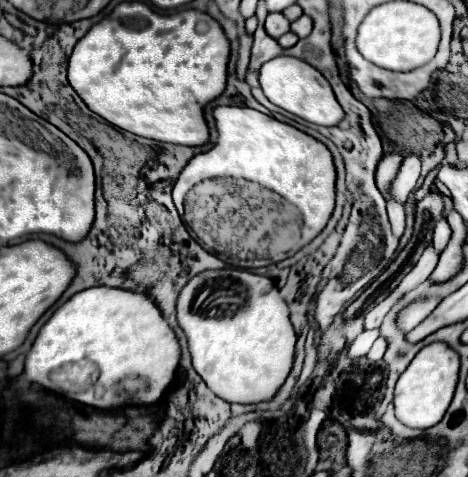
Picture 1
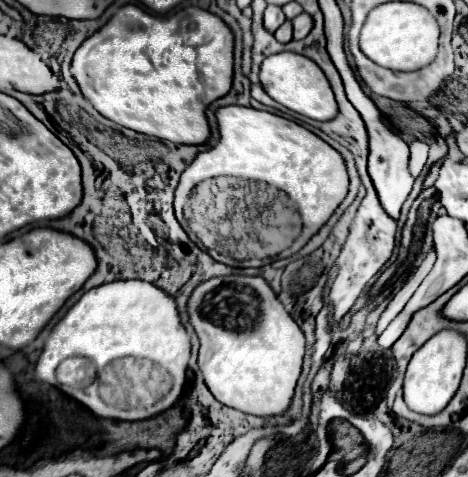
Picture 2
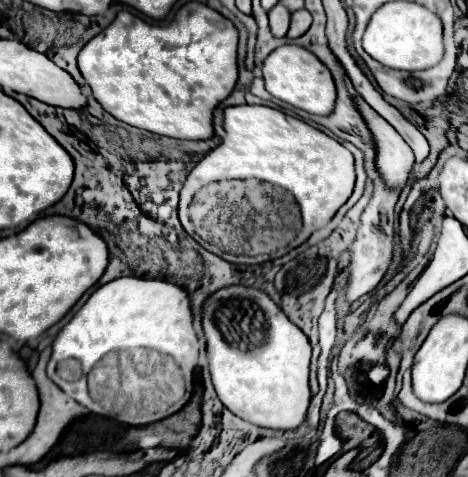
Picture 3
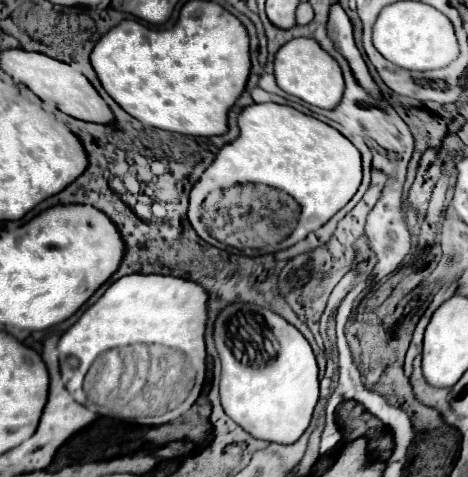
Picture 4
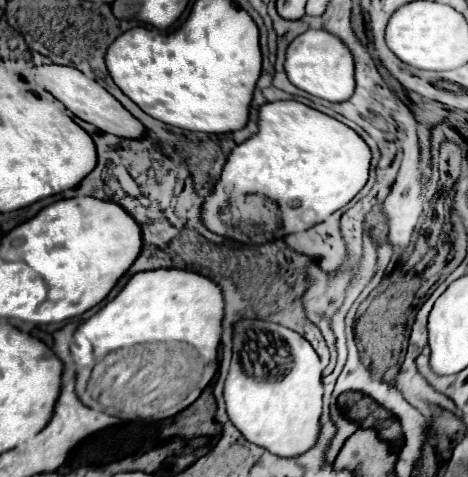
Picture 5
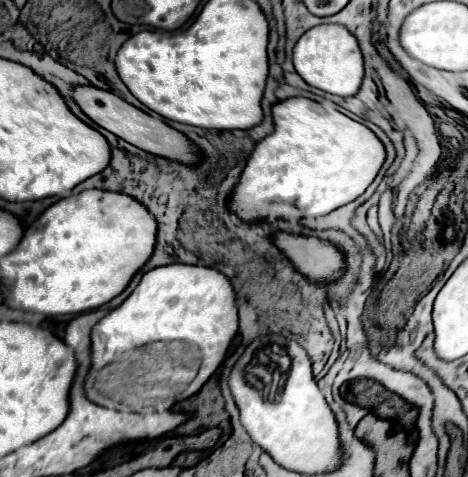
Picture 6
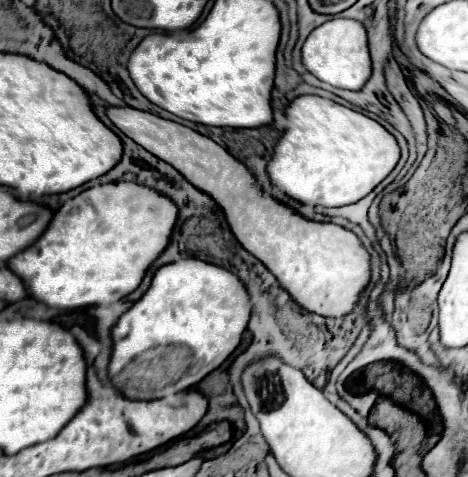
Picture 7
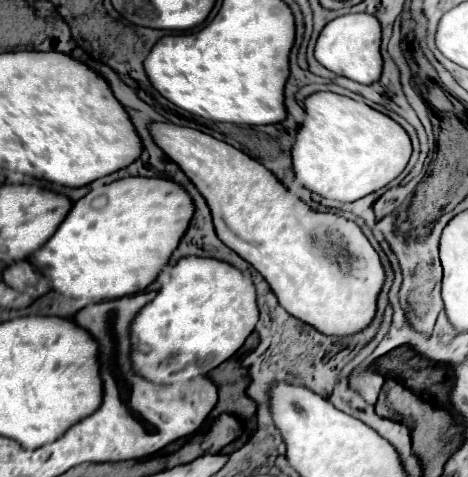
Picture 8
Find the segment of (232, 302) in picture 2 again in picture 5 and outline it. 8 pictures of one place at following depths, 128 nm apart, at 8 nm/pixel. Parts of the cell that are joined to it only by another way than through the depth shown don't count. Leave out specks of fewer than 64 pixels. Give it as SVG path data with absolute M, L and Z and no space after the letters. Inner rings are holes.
M266 320L234 324L234 354L224 384L230 422L252 444L276 456L298 456L316 444L322 412L322 364L306 338Z

